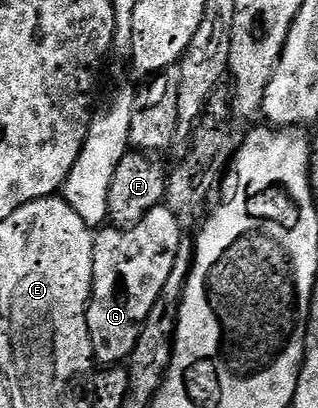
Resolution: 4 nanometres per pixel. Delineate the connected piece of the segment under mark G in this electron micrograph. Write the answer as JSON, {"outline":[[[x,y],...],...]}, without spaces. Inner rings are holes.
{"outline":[[[160,206],[149,210],[149,214],[141,218],[141,222],[126,230],[118,226],[103,226],[95,232],[93,290],[91,302],[87,305],[87,321],[95,360],[103,363],[103,366],[119,366],[130,361],[143,323],[149,318],[149,310],[153,310],[161,290],[165,290],[165,282],[169,282],[169,274],[173,274],[173,266],[179,253],[184,251],[182,227],[184,228],[184,225],[171,208]]]}

